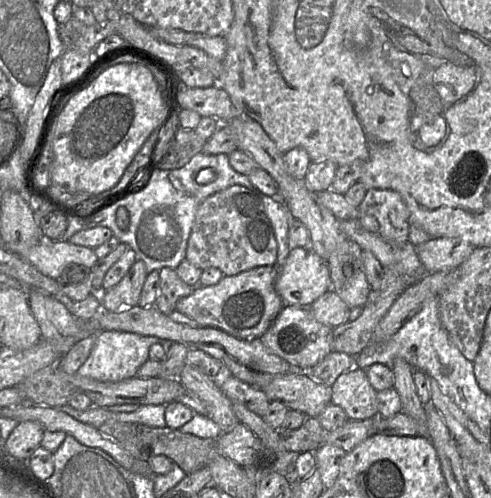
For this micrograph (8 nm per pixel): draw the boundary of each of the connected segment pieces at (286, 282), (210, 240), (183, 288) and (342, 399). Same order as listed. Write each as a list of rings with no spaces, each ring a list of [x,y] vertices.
[[[309,247],[291,249],[284,263],[278,266],[275,290],[284,305],[309,307],[330,289],[331,281],[328,263]]]
[[[232,185],[203,200],[196,211],[185,259],[201,270],[215,267],[224,276],[237,275],[254,267],[276,265],[277,241],[261,199],[244,186]]]
[[[161,268],[159,275],[159,293],[152,307],[168,316],[176,310],[177,301],[190,295],[194,288],[181,280],[175,269]]]
[[[353,367],[342,373],[331,387],[331,403],[341,407],[349,420],[366,420],[378,414],[377,391],[368,381],[366,372],[359,367]]]

